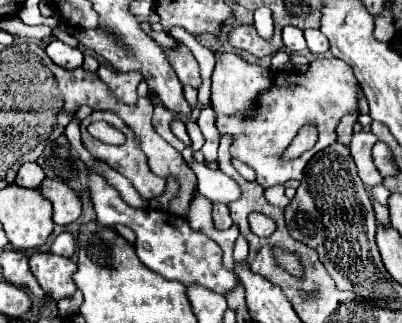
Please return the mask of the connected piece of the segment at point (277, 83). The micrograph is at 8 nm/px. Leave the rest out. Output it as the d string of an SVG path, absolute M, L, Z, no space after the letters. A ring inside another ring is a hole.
M338 58L314 60L306 74L294 74L286 70L276 74L272 92L264 92L264 100L260 100L260 116L256 116L256 120L240 120L240 116L218 116L216 126L220 134L228 134L232 138L230 154L252 166L256 170L256 182L264 184L264 188L284 184L290 178L302 180L302 170L308 160L336 140L336 126L340 118L358 110L356 90L358 82L346 62ZM302 126L318 128L318 146L294 160L284 162L282 152L290 146Z

